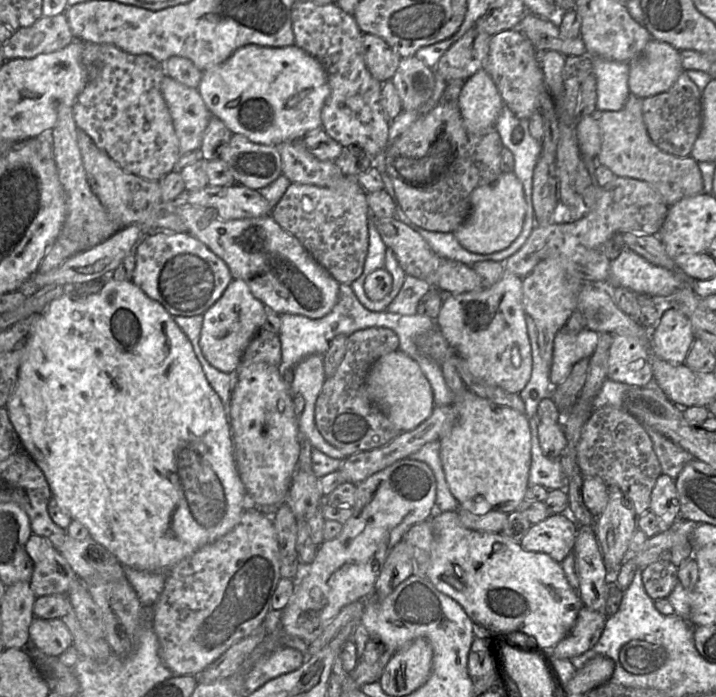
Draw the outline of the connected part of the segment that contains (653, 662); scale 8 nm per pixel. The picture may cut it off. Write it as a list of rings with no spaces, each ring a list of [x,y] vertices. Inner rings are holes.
[[[632,640],[620,649],[619,660],[622,667],[631,674],[649,674],[664,664],[666,652],[660,645]]]

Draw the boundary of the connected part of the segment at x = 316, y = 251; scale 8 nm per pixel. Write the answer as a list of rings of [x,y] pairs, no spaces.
[[[345,177],[339,185],[333,187],[318,187],[309,184],[291,183],[280,201],[275,205],[271,211],[273,219],[288,233],[296,237],[308,253],[315,259],[315,261],[322,266],[339,284],[350,285],[354,280],[359,278],[363,272],[364,262],[368,251],[368,229],[367,229],[367,214],[368,206],[366,201],[366,192],[357,182],[356,177]]]

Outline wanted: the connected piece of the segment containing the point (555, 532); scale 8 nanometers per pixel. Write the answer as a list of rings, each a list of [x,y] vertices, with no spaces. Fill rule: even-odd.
[[[569,513],[554,514],[534,524],[520,544],[523,549],[548,554],[558,563],[573,551],[578,524]]]

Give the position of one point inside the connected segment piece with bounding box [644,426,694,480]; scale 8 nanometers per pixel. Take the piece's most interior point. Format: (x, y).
(672, 458)

